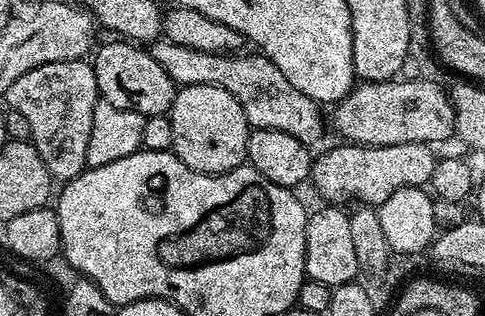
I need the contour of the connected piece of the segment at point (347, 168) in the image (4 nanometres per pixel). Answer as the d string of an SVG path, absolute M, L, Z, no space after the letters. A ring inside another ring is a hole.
M418 141L417 143L393 143L392 145L352 145L350 143L339 143L336 149L331 149L328 153L323 153L314 158L311 163L311 176L309 178L310 184L315 184L315 189L324 198L327 203L343 203L339 201L359 201L355 203L362 203L367 207L377 207L381 203L385 203L385 199L389 199L389 195L393 195L393 191L401 191L401 187L413 187L414 189L426 186L430 182L433 175L433 167L437 160L437 153L434 153L432 146L425 141Z

